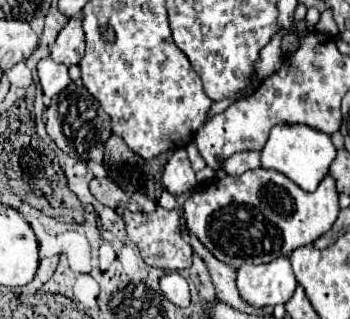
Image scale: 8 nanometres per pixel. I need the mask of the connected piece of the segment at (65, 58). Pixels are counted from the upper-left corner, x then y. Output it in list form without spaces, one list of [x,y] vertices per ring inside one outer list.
[[[71,17],[69,23],[59,31],[55,45],[51,47],[51,59],[63,65],[77,65],[85,51],[85,37],[81,29],[81,19]]]

